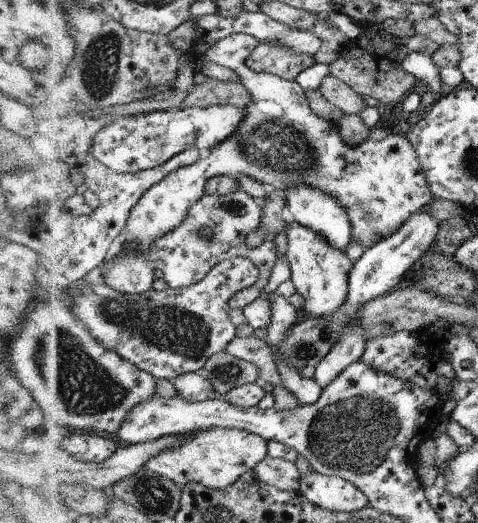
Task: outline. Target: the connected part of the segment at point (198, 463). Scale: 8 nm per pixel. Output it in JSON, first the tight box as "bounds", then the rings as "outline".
{"bounds":[146,427,269,490],"outline":[[[216,427],[198,431],[193,439],[188,439],[183,445],[152,458],[146,468],[170,478],[183,487],[200,483],[211,489],[226,490],[238,483],[249,471],[255,470],[269,455],[269,442],[262,436],[238,428]]]}

